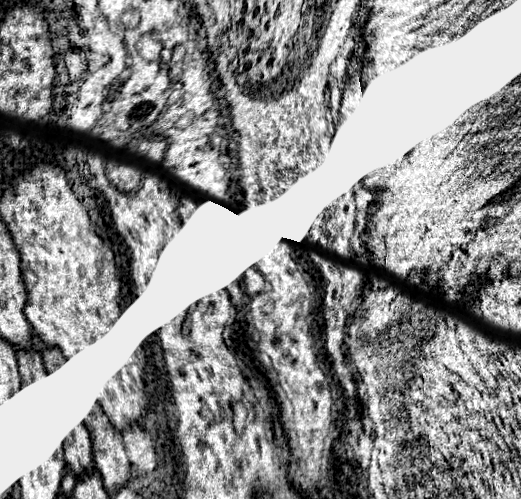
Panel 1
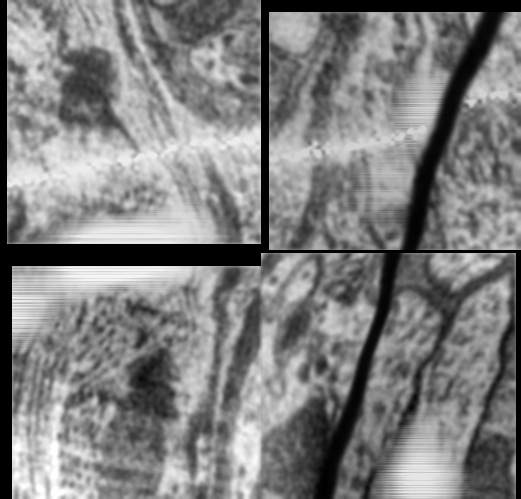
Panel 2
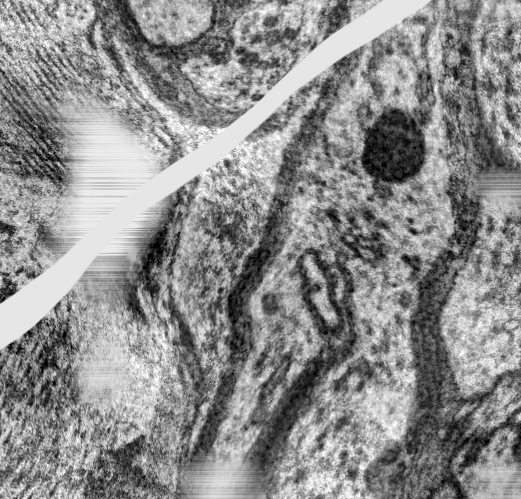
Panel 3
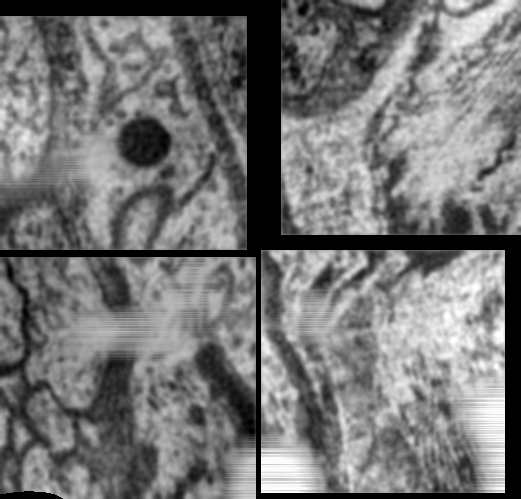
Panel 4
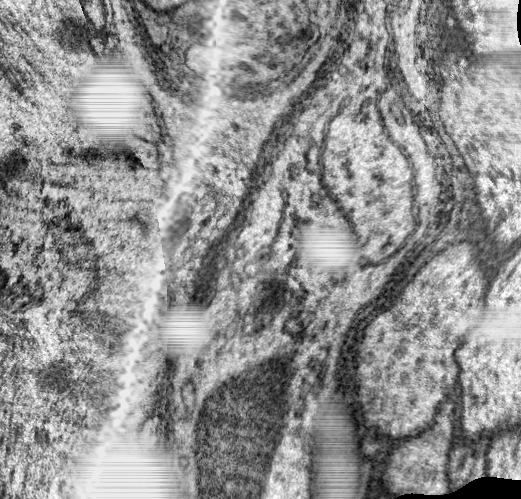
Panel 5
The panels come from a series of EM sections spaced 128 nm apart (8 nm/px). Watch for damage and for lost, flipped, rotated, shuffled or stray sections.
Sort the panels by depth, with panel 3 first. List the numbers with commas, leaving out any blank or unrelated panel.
3, 4, 1, 5, 2

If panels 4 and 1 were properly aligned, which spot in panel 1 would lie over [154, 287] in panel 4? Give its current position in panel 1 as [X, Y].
[139, 202]

